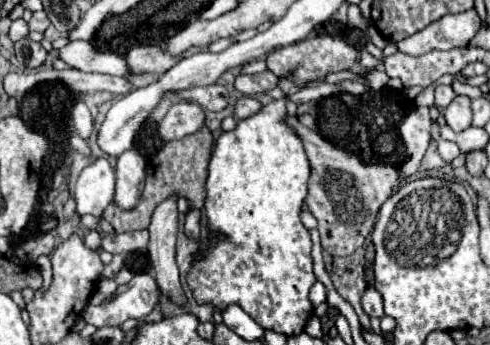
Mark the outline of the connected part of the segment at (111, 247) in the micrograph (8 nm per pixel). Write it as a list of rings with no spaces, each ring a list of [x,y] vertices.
[[[147,230],[127,232],[127,234],[107,234],[103,236],[101,248],[109,254],[131,254],[131,252],[145,250],[147,242],[149,242]]]

